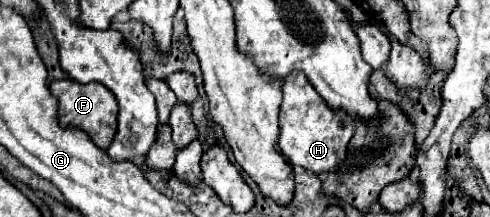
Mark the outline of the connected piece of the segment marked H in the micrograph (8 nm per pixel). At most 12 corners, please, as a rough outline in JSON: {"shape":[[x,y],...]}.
{"shape":[[304,72],[284,78],[280,152],[308,172],[338,172],[354,120]]}

